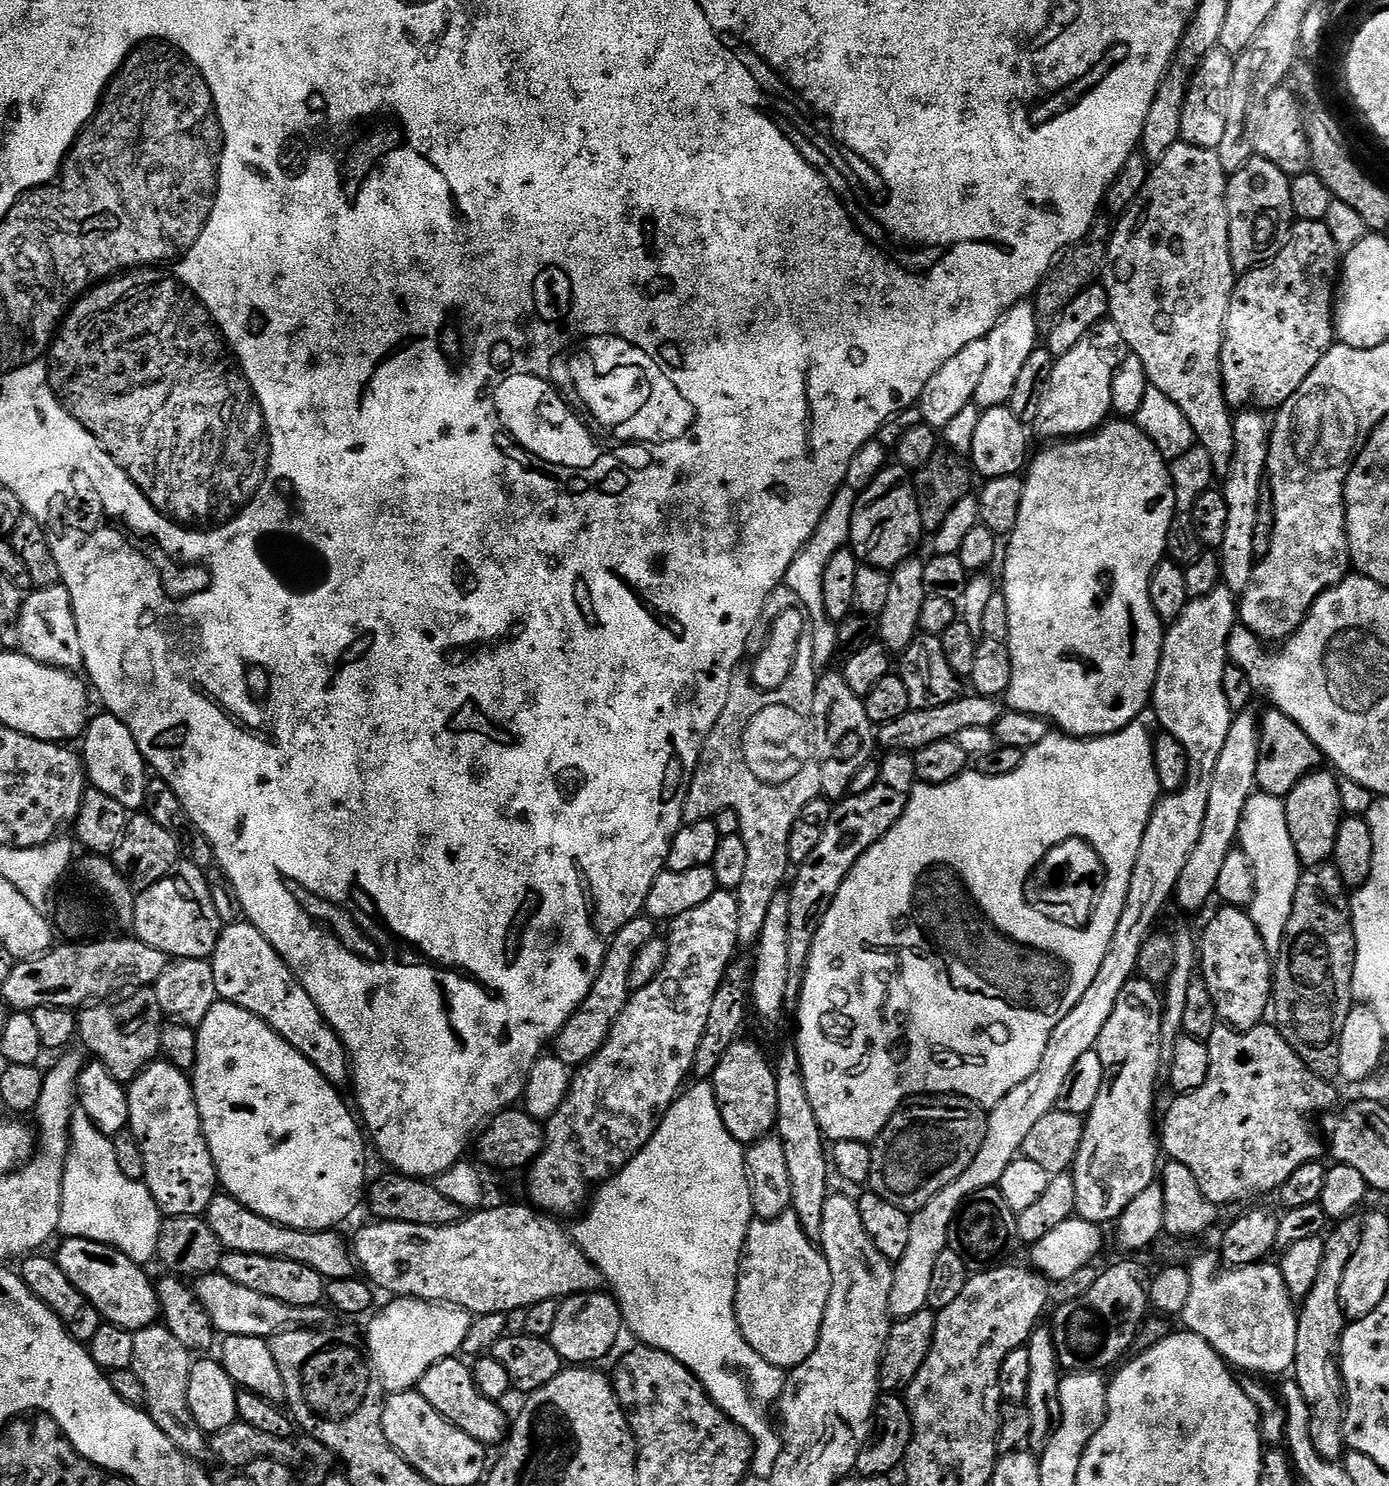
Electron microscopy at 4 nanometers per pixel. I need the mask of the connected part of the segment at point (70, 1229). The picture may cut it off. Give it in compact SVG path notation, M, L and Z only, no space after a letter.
M77 1111L72 1117L68 1160L64 1164L59 1235L86 1238L116 1248L144 1266L147 1260L157 1259L161 1223L160 1207L154 1202L148 1185L122 1174L113 1137L102 1134L84 1112Z

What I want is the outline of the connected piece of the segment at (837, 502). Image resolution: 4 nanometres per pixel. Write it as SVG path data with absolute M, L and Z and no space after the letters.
M850 487L838 489L826 514L822 514L822 522L814 530L812 537L806 542L806 546L796 555L794 562L790 562L790 570L784 575L784 584L794 590L800 599L800 608L806 613L810 621L810 635L814 642L814 662L817 669L824 670L828 664L838 655L839 634L837 625L826 614L826 602L822 594L822 574L826 574L826 566L830 563L830 558L838 554L838 550L849 547L850 526L854 518L854 506L858 493Z

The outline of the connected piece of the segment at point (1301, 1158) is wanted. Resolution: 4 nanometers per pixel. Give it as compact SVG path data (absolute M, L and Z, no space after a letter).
M1268 1022L1245 1032L1237 1032L1236 1029L1227 1026L1217 1026L1214 1034L1210 1034L1206 1043L1210 1054L1210 1074L1206 1074L1206 1082L1202 1082L1202 1086L1198 1086L1198 1090L1179 1093L1175 1097L1176 1101L1169 1106L1168 1113L1164 1116L1164 1124L1162 1120L1158 1128L1158 1140L1162 1145L1163 1155L1168 1160L1182 1162L1182 1166L1186 1166L1190 1170L1190 1174L1194 1174L1194 1178L1198 1178L1198 1186L1202 1190L1202 1194L1209 1202L1217 1206L1232 1204L1235 1200L1244 1200L1247 1196L1254 1195L1255 1192L1275 1193L1284 1185L1286 1178L1290 1178L1290 1174L1294 1174L1294 1170L1298 1170L1298 1166L1315 1164L1321 1159L1320 1155L1325 1155L1325 1141L1318 1135L1317 1129L1316 1132L1312 1129L1312 1119L1316 1115L1319 1117L1337 1107L1333 1085L1309 1070L1306 1062L1302 1062L1302 1058L1298 1058L1298 1054L1286 1042L1286 1038L1282 1038L1280 1031Z

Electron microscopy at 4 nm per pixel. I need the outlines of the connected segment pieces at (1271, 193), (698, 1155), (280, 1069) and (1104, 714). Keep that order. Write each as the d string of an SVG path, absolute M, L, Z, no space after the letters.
M1178 143L1170 146L1166 154L1158 161L1148 173L1148 181L1138 194L1136 201L1128 208L1127 212L1119 217L1120 225L1115 225L1108 241L1108 260L1104 263L1104 275L1102 283L1108 295L1108 315L1116 323L1118 330L1122 330L1122 338L1127 351L1131 355L1142 358L1142 366L1146 366L1149 385L1157 387L1166 394L1170 401L1182 410L1186 419L1193 427L1196 435L1196 444L1206 450L1210 456L1215 471L1220 474L1227 473L1234 458L1234 419L1233 409L1228 406L1228 399L1224 397L1224 383L1220 373L1220 355L1222 354L1222 342L1224 341L1224 323L1226 314L1230 310L1232 301L1232 288L1236 285L1237 277L1232 276L1232 268L1236 274L1243 274L1251 268L1259 268L1262 264L1268 264L1286 246L1288 237L1292 235L1294 217L1292 203L1290 202L1290 186L1292 181L1285 172L1274 162L1270 162L1264 156L1255 155L1242 170L1227 176L1222 170L1222 162L1218 162L1218 154L1210 148L1199 148L1186 143Z
M696 1082L693 1085L692 1089L689 1087L687 1090L681 1091L675 1102L673 1102L672 1109L665 1114L664 1121L661 1122L660 1127L656 1129L656 1133L650 1138L650 1142L646 1142L646 1146L642 1151L621 1170L619 1177L610 1179L605 1184L600 1185L594 1199L591 1201L590 1207L583 1213L583 1216L585 1215L584 1220L577 1219L575 1221L577 1224L570 1228L570 1235L576 1241L576 1245L583 1252L587 1252L591 1260L596 1261L596 1267L603 1271L605 1281L609 1285L613 1284L616 1287L614 1296L620 1305L622 1320L626 1325L627 1331L629 1328L640 1339L637 1341L641 1345L662 1350L674 1357L678 1362L682 1362L682 1366L689 1368L700 1379L700 1385L708 1391L709 1398L735 1424L742 1426L751 1434L752 1443L759 1456L759 1467L761 1464L764 1467L761 1469L770 1470L780 1458L782 1451L781 1437L778 1435L777 1429L775 1432L764 1421L763 1414L756 1409L756 1404L752 1401L752 1392L748 1389L747 1382L732 1369L732 1367L736 1367L738 1371L745 1372L748 1375L749 1382L756 1387L758 1395L769 1396L772 1402L779 1401L780 1394L784 1391L785 1369L775 1368L773 1364L766 1362L766 1358L762 1358L762 1354L755 1352L746 1342L746 1338L736 1321L736 1279L740 1273L740 1257L744 1254L744 1243L748 1237L748 1227L752 1225L754 1219L750 1186L748 1185L748 1171L744 1163L742 1163L742 1156L738 1151L736 1139L732 1137L730 1130L726 1130L726 1126L722 1122L722 1114L718 1110L718 1102L711 1083Z
M217 1002L210 1010L210 1014L206 1014L200 1027L196 1029L196 1037L198 1038L198 1054L196 1055L196 1064L190 1073L190 1079L196 1095L200 1125L216 1167L219 1187L227 1195L233 1196L242 1206L254 1210L254 1214L287 1228L303 1232L326 1232L340 1226L336 1224L342 1223L359 1204L361 1207L362 1197L366 1192L364 1167L367 1166L368 1160L364 1157L365 1133L362 1131L353 1109L351 1107L348 1109L344 1105L343 1098L336 1093L339 1092L337 1085L331 1084L300 1051L294 1046L290 1046L290 1042L281 1038L266 1021L250 1014L250 1010L242 1010L242 1006L237 1004Z
M1128 418L1113 419L1095 434L1068 438L1063 442L1049 443L1047 446L1049 448L1045 452L1040 452L1037 456L1035 453L1027 465L1018 522L1006 540L1008 557L1004 560L1002 594L1006 598L1006 610L1010 610L1010 634L1006 643L1012 663L1006 704L1014 712L1043 716L1065 736L1112 736L1118 730L1130 726L1130 722L1134 722L1134 718L1138 718L1138 714L1142 714L1149 707L1152 687L1162 658L1166 628L1150 602L1150 578L1160 561L1165 559L1166 534L1170 534L1170 522L1178 514L1172 476L1169 465L1155 448L1154 442L1143 433L1137 423Z

